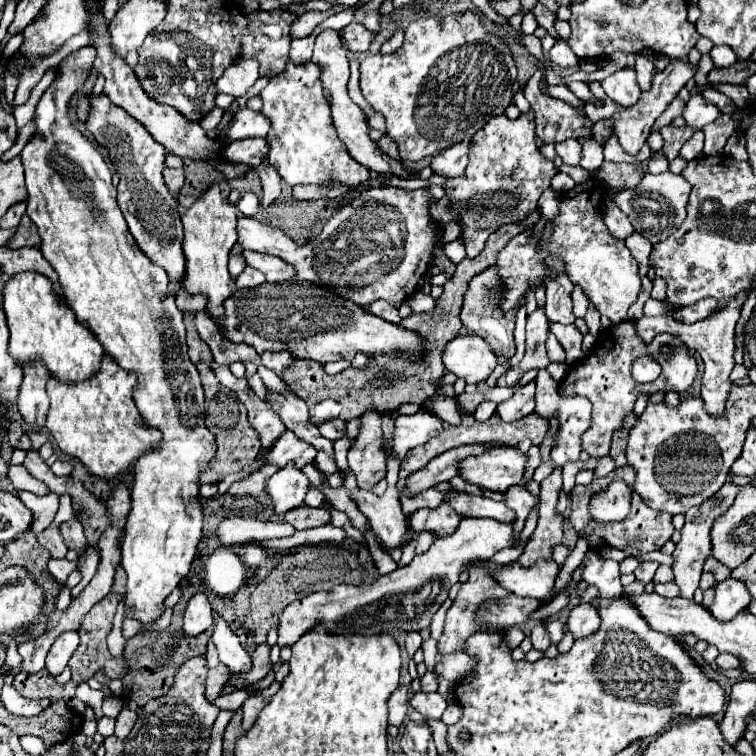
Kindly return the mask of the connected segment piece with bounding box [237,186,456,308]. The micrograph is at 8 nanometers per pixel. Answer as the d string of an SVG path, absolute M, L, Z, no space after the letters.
M387 186L369 188L335 212L321 234L305 246L297 246L279 228L247 216L241 216L237 222L239 244L247 250L283 258L297 270L299 280L335 288L337 294L361 308L369 308L375 300L387 300L391 306L399 308L405 298L417 290L431 262L443 268L448 278L456 269L443 252L443 230L429 212L431 202L435 202L435 198L429 190L407 192Z

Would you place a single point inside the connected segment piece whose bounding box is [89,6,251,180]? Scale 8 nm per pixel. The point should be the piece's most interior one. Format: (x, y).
(185, 139)

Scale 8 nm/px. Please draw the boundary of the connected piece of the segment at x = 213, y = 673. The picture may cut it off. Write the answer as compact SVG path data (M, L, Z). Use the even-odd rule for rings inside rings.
M209 642L209 646L207 646L207 668L209 668L209 672L207 672L207 682L205 682L205 698L209 698L213 702L221 696L221 690L229 676L229 668L219 662L217 648L213 646L213 642Z

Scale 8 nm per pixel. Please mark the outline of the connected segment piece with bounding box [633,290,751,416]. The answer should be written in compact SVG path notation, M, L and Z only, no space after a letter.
M745 290L745 294L737 294L737 298L731 298L717 312L713 312L709 318L695 322L695 324L681 324L681 322L667 318L667 316L641 316L639 320L633 320L639 336L645 343L650 343L657 334L669 333L678 336L688 348L692 348L697 354L701 354L701 360L705 362L705 372L701 378L701 398L705 402L705 410L713 416L719 416L725 410L725 398L729 396L729 388L731 388L729 374L735 366L735 362L733 362L733 348L735 348L733 328L739 320L741 308L743 308L749 292L751 290Z

